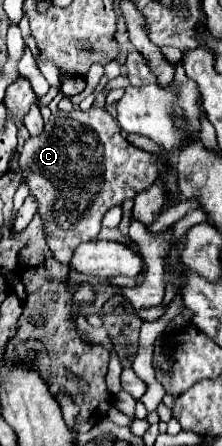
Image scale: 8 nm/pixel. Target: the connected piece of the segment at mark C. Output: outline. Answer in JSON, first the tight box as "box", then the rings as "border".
{"box":[19,105,159,265],"border":[[[91,105],[89,111],[55,111],[45,121],[43,133],[25,141],[19,155],[19,171],[21,181],[29,187],[29,195],[37,201],[47,245],[55,261],[63,265],[71,259],[75,245],[97,239],[107,209],[133,199],[155,183],[159,175],[151,153],[135,149],[121,135],[119,123],[99,105]]]}

